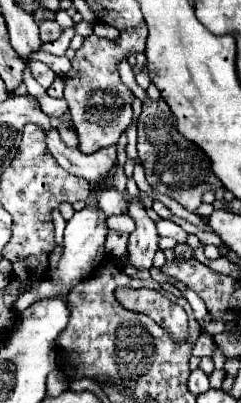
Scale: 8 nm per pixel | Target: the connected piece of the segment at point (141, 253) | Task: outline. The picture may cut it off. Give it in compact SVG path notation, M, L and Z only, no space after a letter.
M138 197L128 201L128 215L136 223L136 229L130 233L128 241L128 261L138 269L150 269L154 253L158 251L156 223L148 217L146 207Z

